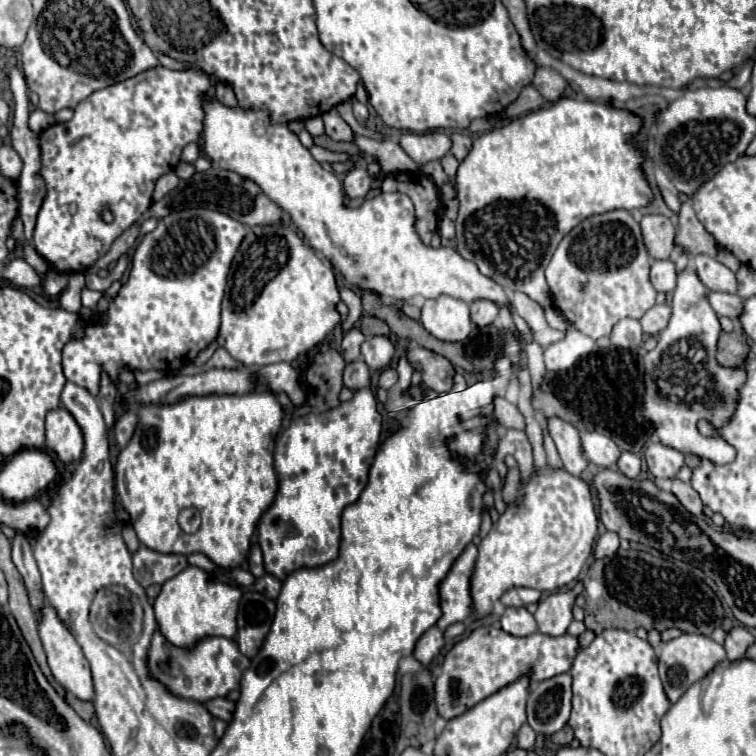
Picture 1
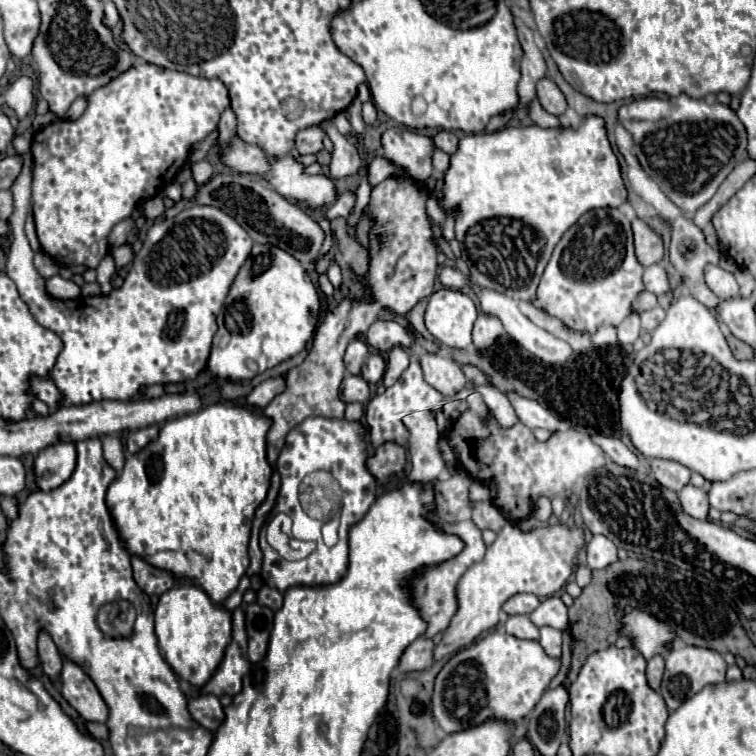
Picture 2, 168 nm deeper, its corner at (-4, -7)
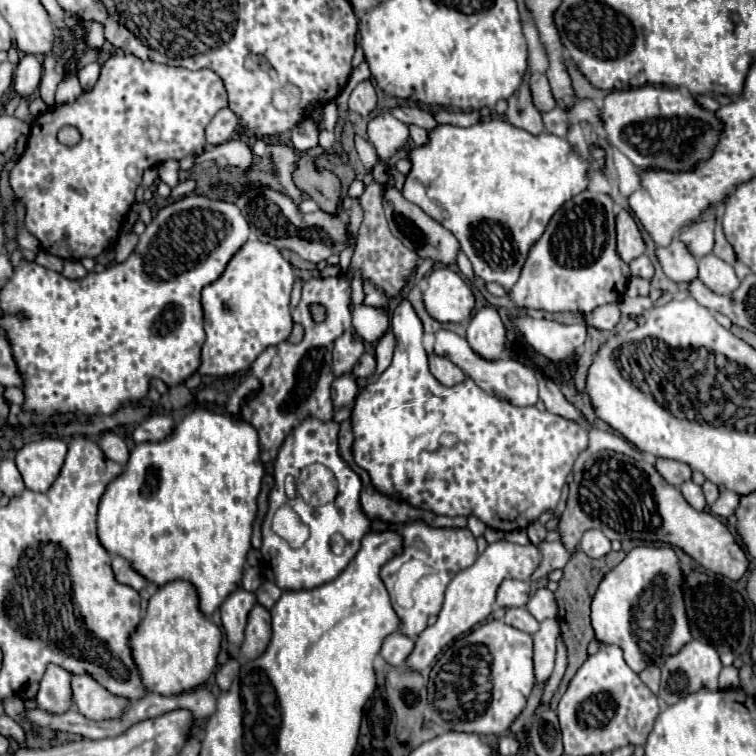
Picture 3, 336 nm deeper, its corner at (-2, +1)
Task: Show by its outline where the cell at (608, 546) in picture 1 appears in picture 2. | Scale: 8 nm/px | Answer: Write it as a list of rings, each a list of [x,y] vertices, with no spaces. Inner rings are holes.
[[[597,534],[587,542],[587,564],[591,570],[605,568],[615,560],[617,560],[617,546],[609,538]]]

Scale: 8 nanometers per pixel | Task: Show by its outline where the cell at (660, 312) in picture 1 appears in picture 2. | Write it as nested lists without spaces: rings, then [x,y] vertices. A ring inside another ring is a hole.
[[[657,306],[657,308],[653,308],[653,310],[643,312],[639,318],[641,318],[641,328],[647,330],[647,332],[653,332],[655,326],[665,318],[665,310]]]

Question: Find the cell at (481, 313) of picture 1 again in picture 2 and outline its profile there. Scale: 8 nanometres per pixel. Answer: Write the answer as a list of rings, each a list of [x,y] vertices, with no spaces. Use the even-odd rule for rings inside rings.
[[[481,314],[473,326],[473,344],[477,350],[489,350],[501,334],[503,334],[503,324],[499,322],[499,318]]]

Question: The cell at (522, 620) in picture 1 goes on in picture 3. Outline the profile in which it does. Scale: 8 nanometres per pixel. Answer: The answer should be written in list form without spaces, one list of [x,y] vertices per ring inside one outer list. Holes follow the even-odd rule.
[[[509,608],[503,622],[527,634],[535,634],[539,630],[539,622],[529,614],[527,608]]]

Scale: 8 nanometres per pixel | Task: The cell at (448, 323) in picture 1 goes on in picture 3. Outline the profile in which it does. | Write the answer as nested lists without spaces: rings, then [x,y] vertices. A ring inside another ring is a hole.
[[[449,268],[431,272],[429,288],[423,292],[423,302],[433,320],[453,324],[467,322],[475,306],[469,284]]]

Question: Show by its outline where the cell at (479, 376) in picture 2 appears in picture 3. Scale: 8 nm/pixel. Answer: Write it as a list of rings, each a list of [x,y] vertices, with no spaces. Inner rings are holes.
[[[439,330],[435,334],[435,352],[439,356],[449,358],[453,364],[457,364],[469,378],[473,378],[473,382],[483,388],[485,392],[489,392],[491,396],[497,396],[513,406],[537,406],[539,402],[539,386],[537,386],[537,378],[535,372],[529,370],[529,366],[521,366],[519,362],[513,362],[511,358],[503,358],[503,360],[485,360],[481,358],[477,352],[471,350],[469,342],[449,330]]]

